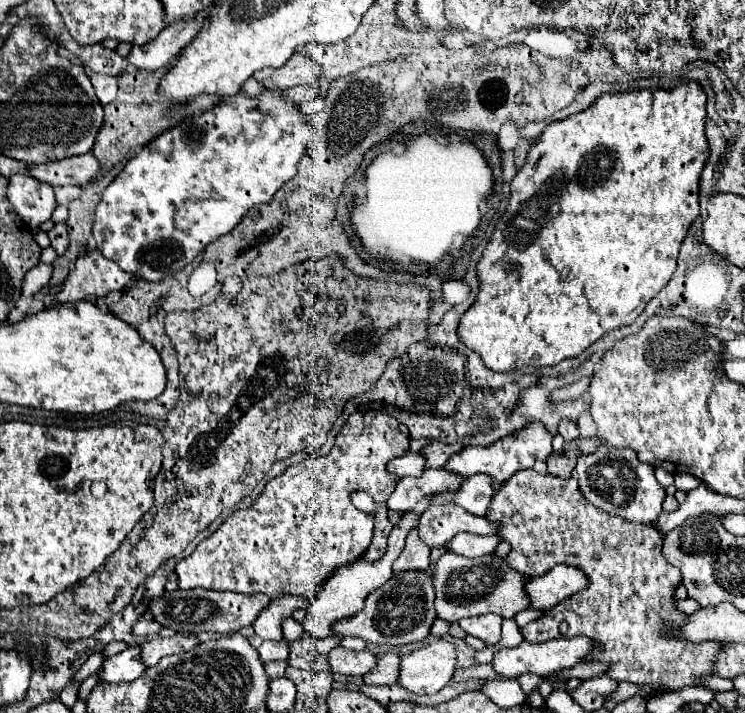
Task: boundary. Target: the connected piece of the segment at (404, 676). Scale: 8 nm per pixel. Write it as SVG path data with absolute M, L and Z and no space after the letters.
M437 639L409 655L401 657L397 685L417 695L433 695L449 685L455 671L455 647L445 639Z

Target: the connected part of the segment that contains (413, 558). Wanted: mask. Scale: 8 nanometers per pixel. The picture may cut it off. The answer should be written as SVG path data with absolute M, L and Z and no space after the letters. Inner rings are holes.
M411 531L405 539L405 549L401 551L401 555L397 557L393 571L401 573L401 571L427 571L429 569L429 547L419 541L417 533Z

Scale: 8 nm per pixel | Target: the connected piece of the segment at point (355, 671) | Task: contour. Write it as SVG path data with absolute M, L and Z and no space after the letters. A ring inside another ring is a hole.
M341 645L329 651L329 667L331 671L343 673L343 675L365 675L375 667L375 655L371 651L349 651Z

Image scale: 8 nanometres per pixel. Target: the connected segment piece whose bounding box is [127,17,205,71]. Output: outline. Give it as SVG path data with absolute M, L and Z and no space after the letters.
M197 17L195 21L181 21L175 25L165 27L157 39L153 39L147 45L139 45L131 49L131 55L127 57L131 65L135 65L137 69L145 69L145 71L157 71L159 67L167 65L169 59L179 53L183 47L187 47L193 37L199 33L201 25L205 19Z

